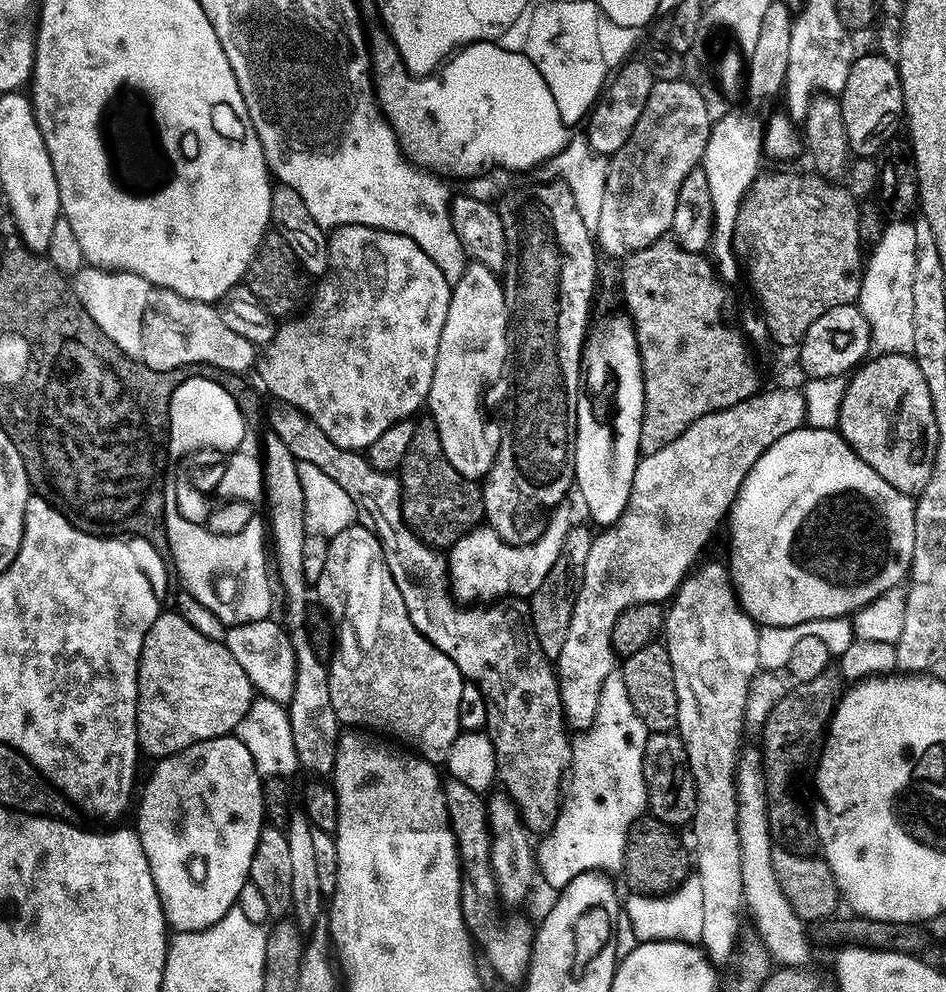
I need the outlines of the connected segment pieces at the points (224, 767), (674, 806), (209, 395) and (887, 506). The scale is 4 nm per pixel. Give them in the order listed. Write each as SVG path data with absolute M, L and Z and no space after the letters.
M228 735L223 738L210 739L196 743L172 757L159 761L156 770L152 774L140 802L138 810L138 825L136 831L146 851L147 861L150 862L151 874L154 876L155 888L158 890L159 900L162 902L163 912L169 927L178 934L198 933L216 925L229 913L229 910L237 907L242 890L249 883L250 863L253 861L254 850L257 849L258 838L265 827L264 815L264 778L258 774L250 750L244 746L238 736Z
M657 732L649 735L644 751L644 781L648 787L648 812L673 830L691 825L696 815L696 783L688 765L686 746L679 735Z
M188 380L182 391L176 392L172 399L176 405L177 446L190 448L209 448L210 450L236 450L244 440L249 439L249 421L238 410L238 402L226 394L223 383L215 380Z
M805 426L774 442L740 485L735 501L740 516L732 526L730 580L739 607L757 625L793 628L819 620L842 620L909 579L916 500L894 490L882 474L866 466L839 431Z

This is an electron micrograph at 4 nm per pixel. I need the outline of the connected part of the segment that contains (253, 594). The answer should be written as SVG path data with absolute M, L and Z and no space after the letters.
M175 491L168 494L164 513L168 541L172 544L172 560L184 579L186 591L198 598L198 602L202 602L202 606L206 606L206 610L215 614L225 626L253 624L269 619L273 615L272 584L268 581L270 556L266 551L265 529L253 527L235 535L233 540L212 540L212 536L204 536L200 528L184 524L178 510L179 496Z

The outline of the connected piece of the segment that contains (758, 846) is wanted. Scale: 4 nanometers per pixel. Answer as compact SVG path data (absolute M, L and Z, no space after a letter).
M759 755L747 756L739 761L738 775L736 777L736 798L740 802L740 849L742 850L742 886L744 887L744 903L747 915L752 915L752 920L756 923L755 935L766 946L766 950L772 955L773 961L784 968L803 969L804 964L812 956L813 945L810 943L810 936L804 930L805 921L794 914L790 902L784 894L782 888L778 886L776 875L773 872L772 854L774 851L774 841L772 839L772 827L768 821L768 787L764 781L764 769Z

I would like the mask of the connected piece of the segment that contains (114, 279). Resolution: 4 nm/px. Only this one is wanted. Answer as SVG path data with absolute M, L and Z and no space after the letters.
M84 266L74 276L74 291L78 302L94 318L98 330L110 338L127 356L139 357L144 351L144 315L148 298L154 291L152 285L138 274L106 272L102 268Z

